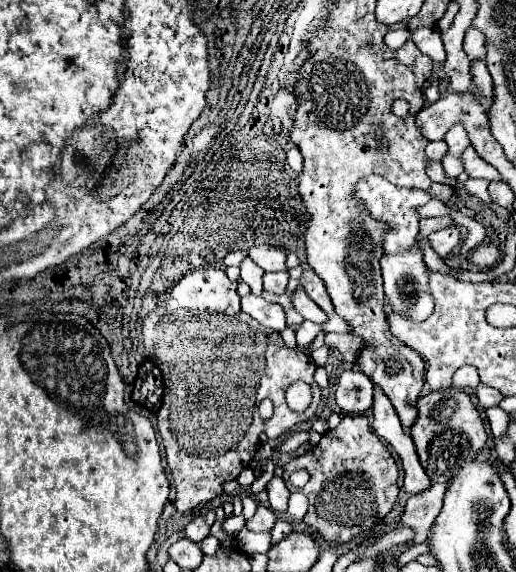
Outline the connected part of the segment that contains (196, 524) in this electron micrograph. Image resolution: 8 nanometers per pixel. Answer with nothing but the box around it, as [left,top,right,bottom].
[185,511,215,543]

